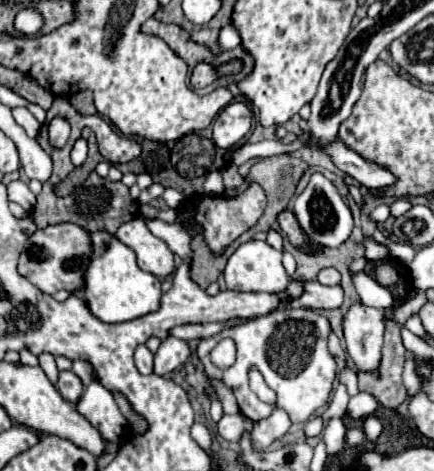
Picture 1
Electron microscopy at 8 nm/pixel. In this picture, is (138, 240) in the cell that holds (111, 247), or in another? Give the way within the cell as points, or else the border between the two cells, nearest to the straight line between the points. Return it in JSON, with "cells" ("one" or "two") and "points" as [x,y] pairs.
{"cells":"two","points":[[115,235],[125,246],[133,249],[133,252],[136,254],[137,264],[141,267],[141,270],[150,272],[161,280]]}

